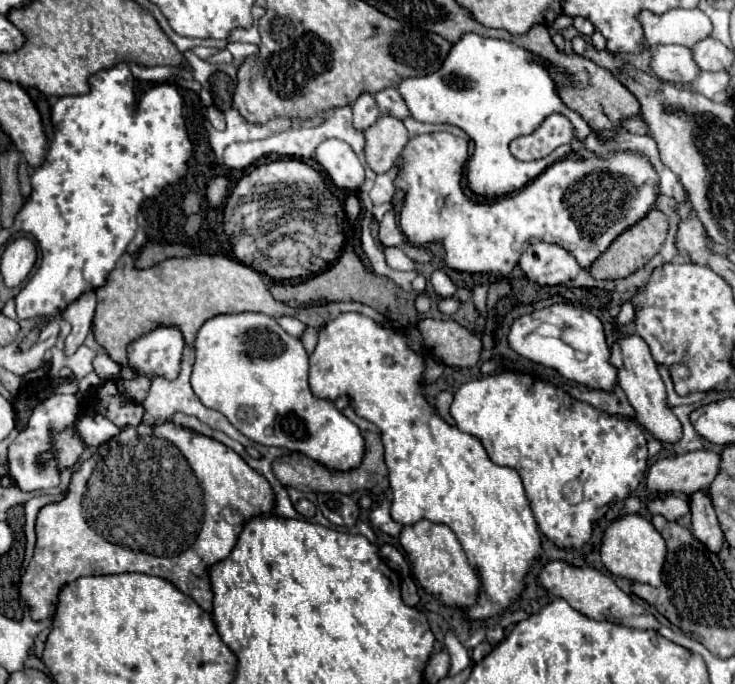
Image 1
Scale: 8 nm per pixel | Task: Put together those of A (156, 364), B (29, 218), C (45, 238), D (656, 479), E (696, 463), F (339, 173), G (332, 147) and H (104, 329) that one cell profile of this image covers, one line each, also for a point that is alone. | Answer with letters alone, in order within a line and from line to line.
A
B C
D E
F G
H

